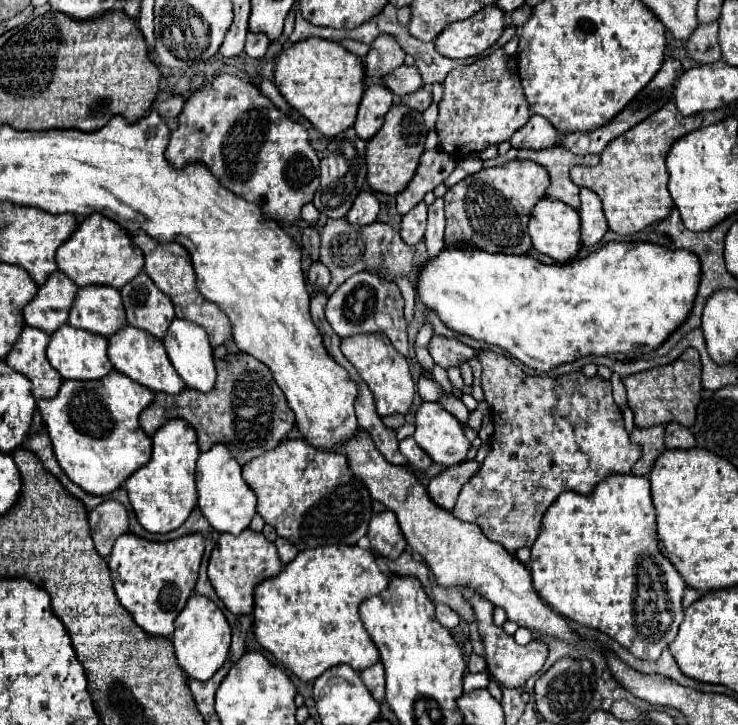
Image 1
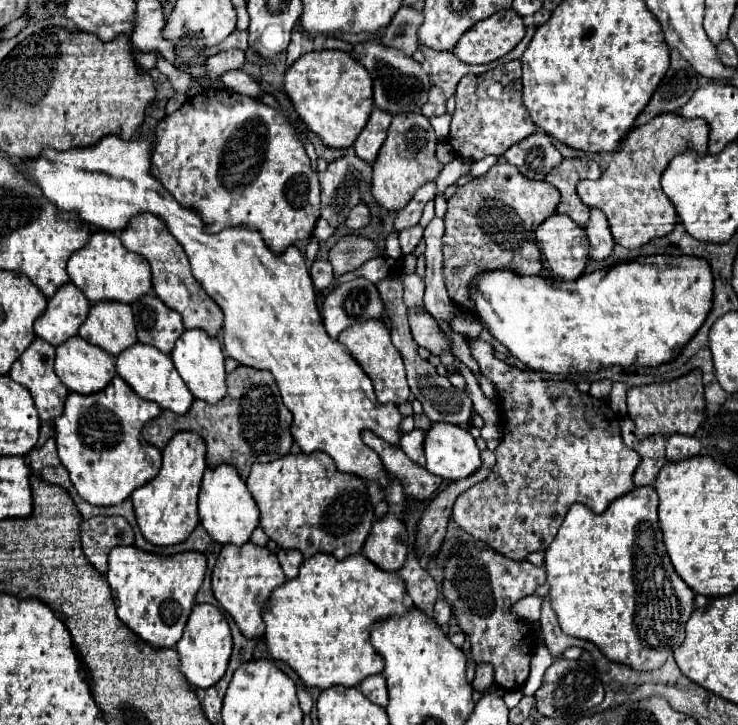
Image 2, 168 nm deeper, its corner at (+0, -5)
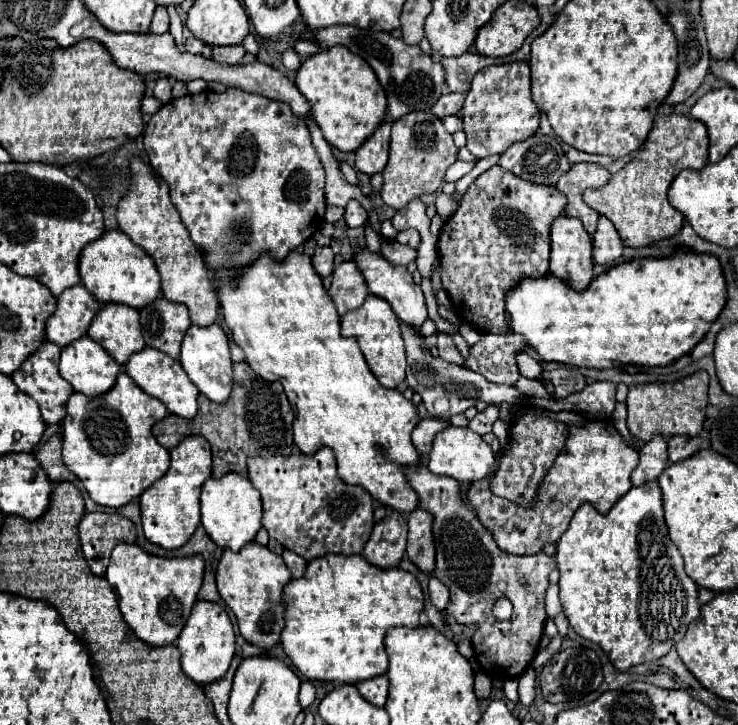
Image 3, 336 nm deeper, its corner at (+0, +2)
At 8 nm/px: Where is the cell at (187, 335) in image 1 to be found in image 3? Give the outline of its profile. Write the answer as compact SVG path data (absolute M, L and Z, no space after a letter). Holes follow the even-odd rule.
M210 324L210 326L190 326L184 334L182 340L182 352L180 352L180 364L184 368L184 372L188 374L188 378L194 382L194 386L208 396L212 402L224 402L230 396L230 350L228 350L228 338L224 334L224 330L218 324Z

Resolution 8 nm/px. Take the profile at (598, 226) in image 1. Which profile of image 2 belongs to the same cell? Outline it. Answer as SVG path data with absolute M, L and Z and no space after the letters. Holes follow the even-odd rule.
M600 209L590 211L590 221L586 225L586 233L588 233L588 239L590 239L590 259L604 261L606 257L610 257L616 243L610 235L606 215Z

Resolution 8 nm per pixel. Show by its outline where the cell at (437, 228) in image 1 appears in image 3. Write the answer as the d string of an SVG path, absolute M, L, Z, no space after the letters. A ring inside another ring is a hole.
M438 332L436 338L438 338L436 348L440 352L440 358L446 360L446 362L452 362L452 364L460 364L462 366L464 364L464 358L460 356L460 352L458 352L452 336L450 334L444 334L444 332Z

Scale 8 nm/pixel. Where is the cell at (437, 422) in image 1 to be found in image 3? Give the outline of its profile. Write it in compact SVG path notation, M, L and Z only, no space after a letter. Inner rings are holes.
M448 426L440 430L432 442L432 450L428 456L428 468L434 474L444 474L460 482L474 482L482 480L488 476L488 472L494 468L494 452L490 446L482 440L480 434L472 432L470 428L458 428L458 426Z

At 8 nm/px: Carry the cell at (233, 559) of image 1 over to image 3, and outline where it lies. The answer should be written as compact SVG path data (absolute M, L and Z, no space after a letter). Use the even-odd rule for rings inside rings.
M248 542L238 552L224 550L218 570L216 570L216 586L222 600L232 608L238 620L240 634L254 646L272 648L280 642L280 632L284 628L284 602L282 588L290 580L290 572L282 560L282 556L268 550L258 542Z

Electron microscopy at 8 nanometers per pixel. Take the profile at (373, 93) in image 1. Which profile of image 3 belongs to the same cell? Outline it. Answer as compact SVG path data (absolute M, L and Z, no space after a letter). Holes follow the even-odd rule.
M384 120L370 138L356 150L356 170L364 174L382 172L388 160L388 140L390 140L390 122Z

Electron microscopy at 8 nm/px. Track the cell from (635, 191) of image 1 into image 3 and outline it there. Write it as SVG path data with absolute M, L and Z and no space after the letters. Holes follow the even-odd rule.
M656 114L654 120L654 128L632 160L622 170L618 170L606 186L588 188L584 192L584 202L598 214L610 218L624 246L634 248L670 238L680 230L684 216L670 206L666 198L668 186L680 170L700 170L708 162L708 132L700 120L682 114Z

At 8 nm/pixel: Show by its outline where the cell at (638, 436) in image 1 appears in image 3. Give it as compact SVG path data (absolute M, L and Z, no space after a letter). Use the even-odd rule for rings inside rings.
M654 436L650 442L646 442L640 448L640 464L632 472L632 484L640 486L644 482L658 480L658 476L666 464L668 464L666 440L664 440L664 436Z

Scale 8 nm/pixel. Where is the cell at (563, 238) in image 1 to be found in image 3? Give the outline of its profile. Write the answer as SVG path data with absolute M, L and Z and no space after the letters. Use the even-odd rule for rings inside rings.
M558 216L550 228L550 274L558 276L574 290L584 290L592 280L592 238L576 218Z

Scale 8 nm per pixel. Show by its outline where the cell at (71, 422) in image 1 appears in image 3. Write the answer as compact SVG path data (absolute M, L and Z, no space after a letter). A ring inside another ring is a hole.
M124 372L118 374L116 384L104 394L104 396L84 396L80 392L74 392L68 398L66 404L66 418L62 420L62 458L64 464L82 480L84 488L88 490L90 498L96 504L118 508L128 504L132 498L138 498L152 482L156 482L170 466L170 454L166 448L162 448L156 438L152 436L152 426L166 418L168 410L164 404L152 396L148 396L144 390L140 390L132 378L128 378Z

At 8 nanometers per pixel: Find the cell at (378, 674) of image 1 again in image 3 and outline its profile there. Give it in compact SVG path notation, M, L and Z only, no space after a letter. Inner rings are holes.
M384 674L368 678L368 680L362 680L362 682L356 684L356 688L374 706L384 706L386 704L386 698L388 698L388 678Z

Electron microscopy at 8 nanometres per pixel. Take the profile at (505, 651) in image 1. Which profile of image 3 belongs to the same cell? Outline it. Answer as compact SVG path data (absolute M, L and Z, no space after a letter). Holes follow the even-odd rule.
M426 462L402 470L408 484L418 494L418 506L434 516L434 574L450 590L446 612L458 620L458 624L474 628L472 648L484 674L496 680L518 678L538 652L546 622L544 594L548 588L548 574L556 568L556 558L546 556L544 552L532 556L512 556L500 552L492 534L480 524L474 512L464 510L456 480L432 474ZM500 598L508 598L514 604L512 616L504 622L492 616L492 608Z

